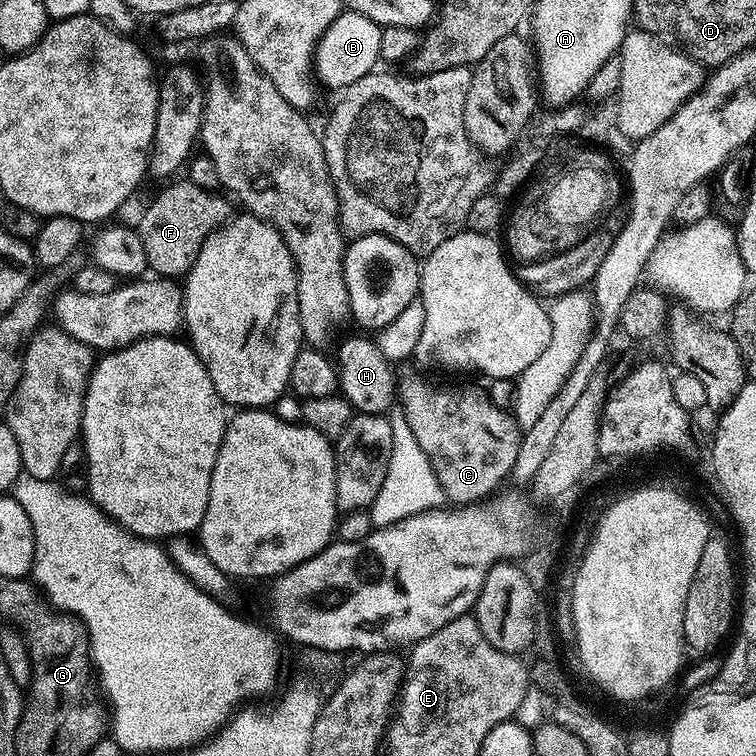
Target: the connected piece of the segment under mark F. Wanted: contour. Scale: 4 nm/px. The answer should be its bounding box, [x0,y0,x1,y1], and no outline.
[138,182,234,278]

